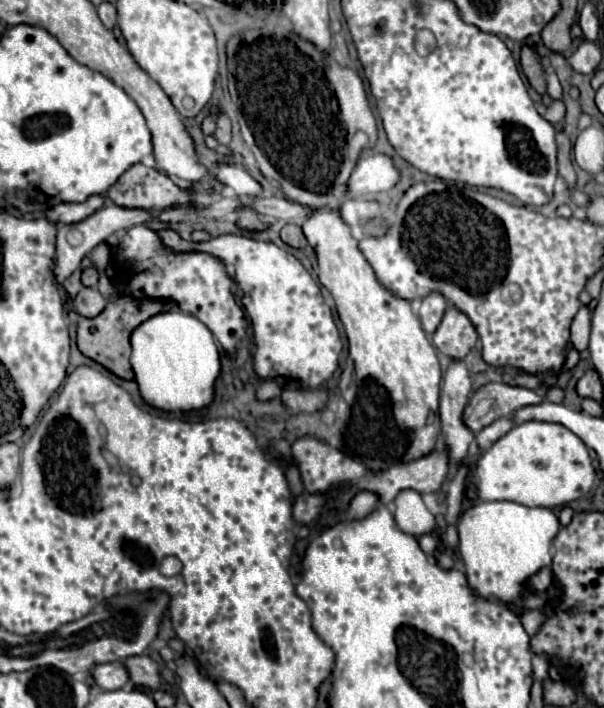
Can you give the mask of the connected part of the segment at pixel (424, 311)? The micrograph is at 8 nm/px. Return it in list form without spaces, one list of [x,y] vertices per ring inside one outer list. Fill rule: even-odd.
[[[430,294],[430,296],[426,296],[426,298],[422,300],[420,322],[422,322],[422,328],[424,328],[424,332],[426,332],[428,338],[436,332],[442,316],[444,316],[444,312],[446,312],[446,306],[448,306],[448,304],[446,304],[446,300],[444,300],[442,294]]]

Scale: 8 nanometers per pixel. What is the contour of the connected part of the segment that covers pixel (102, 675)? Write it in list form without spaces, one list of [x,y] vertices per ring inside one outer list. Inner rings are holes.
[[[122,662],[112,664],[100,664],[100,668],[92,670],[92,678],[98,688],[102,690],[120,690],[128,684],[128,672]]]

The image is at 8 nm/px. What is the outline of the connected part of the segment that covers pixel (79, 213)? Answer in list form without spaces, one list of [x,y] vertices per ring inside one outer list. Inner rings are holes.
[[[90,196],[82,204],[56,204],[46,210],[46,218],[54,224],[76,224],[94,214],[104,204],[104,196]]]

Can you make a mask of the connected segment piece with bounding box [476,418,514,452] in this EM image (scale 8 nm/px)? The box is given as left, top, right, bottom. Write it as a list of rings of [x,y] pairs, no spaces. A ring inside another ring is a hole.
[[[500,418],[500,420],[492,422],[490,426],[482,428],[482,430],[476,434],[476,444],[478,444],[480,452],[486,452],[486,450],[488,450],[500,436],[504,436],[504,432],[508,432],[512,426],[514,426],[512,420]]]

